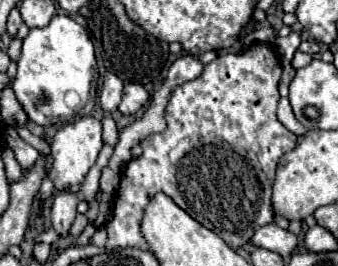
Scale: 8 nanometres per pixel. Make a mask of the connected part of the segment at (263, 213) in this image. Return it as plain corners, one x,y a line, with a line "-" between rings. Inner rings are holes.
257,43
253,45
251,49
247,49
245,53
237,53
237,55
219,55
217,59
213,59
209,65
203,67
203,73
193,79
193,81
187,81
179,87
173,89
169,101
167,101
167,107
165,107
165,121
167,121
167,129
163,133
157,133
157,135
149,135
141,141
141,157
137,159
131,159
129,165
123,169
123,175
121,175
121,181
119,181
119,189
115,193
115,205
113,205
113,219
107,221
105,229
107,229
107,247
111,249
117,249
117,247
135,247
135,249
149,249
149,243
145,241
145,237
141,235
141,219
143,219
143,213
145,213
145,207
147,203
157,195
157,193
165,193
169,195
183,211
187,211
195,221
199,221
201,225
205,225
207,229
211,229
213,233
217,233
229,247
233,249
239,249
243,247
245,243
249,243
249,239
253,237
253,231
257,231
257,227
263,227
265,223
271,223
275,219
275,209
273,209
273,203
271,203
271,185
273,185
273,179
275,179
275,169
277,169
277,161
291,149
295,149
297,145
297,135
291,133
279,119
277,119
277,101
279,101
279,91
277,91
277,83
281,79
281,65
279,65
279,59
275,55
275,49
273,45
269,43

